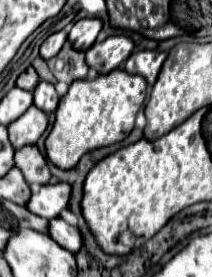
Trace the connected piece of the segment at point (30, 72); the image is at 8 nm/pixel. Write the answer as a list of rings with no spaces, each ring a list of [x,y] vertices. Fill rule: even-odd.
[[[27,68],[27,70],[17,78],[17,86],[23,88],[23,90],[29,90],[29,92],[33,92],[37,84],[39,84],[39,74],[35,72],[35,68]]]

